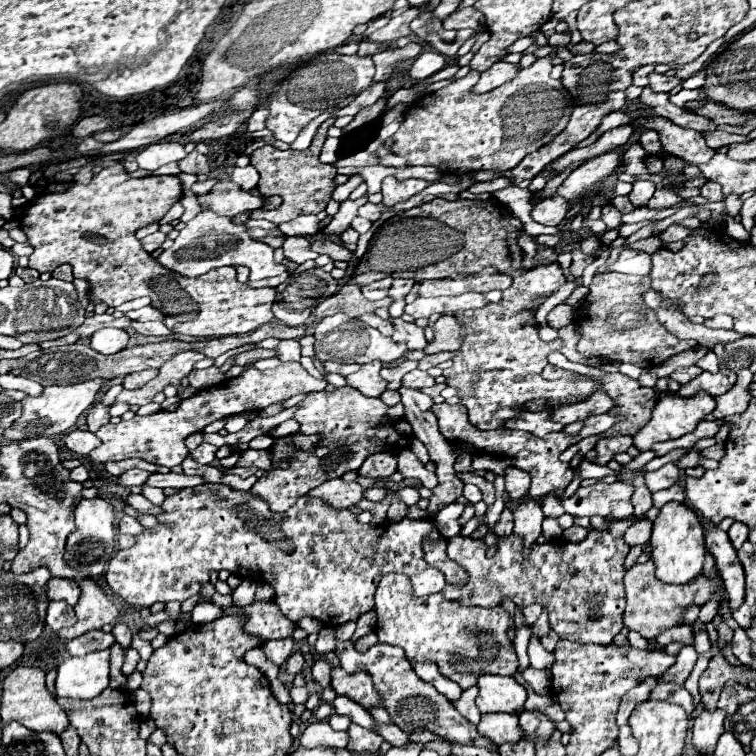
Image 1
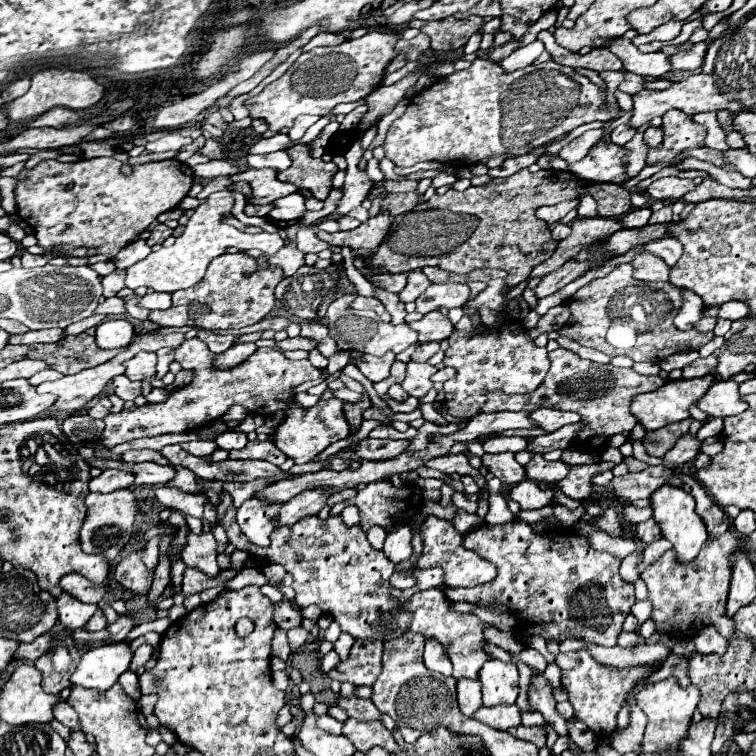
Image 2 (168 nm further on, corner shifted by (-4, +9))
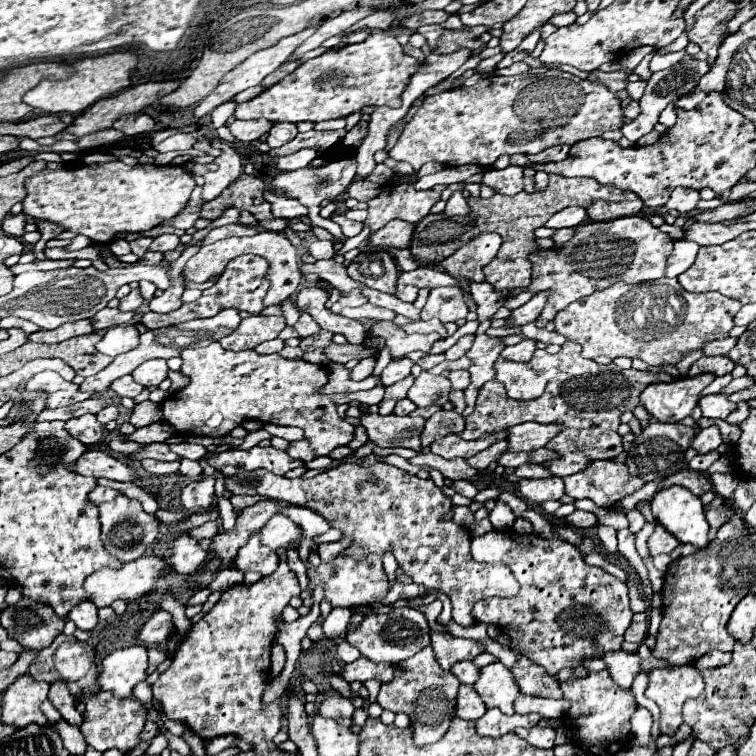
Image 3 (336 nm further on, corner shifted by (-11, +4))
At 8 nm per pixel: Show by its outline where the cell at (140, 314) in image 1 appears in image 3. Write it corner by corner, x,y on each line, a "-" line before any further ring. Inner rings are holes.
201,241
197,244
188,247
181,254
181,256
171,264
170,278
173,281
173,286
169,287
163,295
157,295
149,301
149,309
155,311
155,313
171,313
175,309
179,309
183,305
181,301
181,293
183,293
182,286
182,270
189,260
190,256
193,256
199,251
201,247

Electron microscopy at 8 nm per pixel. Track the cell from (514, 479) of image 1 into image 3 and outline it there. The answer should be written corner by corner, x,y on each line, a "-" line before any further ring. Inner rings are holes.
499,441
499,443
493,443
491,447
487,447
485,451
479,451
479,455
473,455
471,459
467,459
467,463
475,469
487,469
489,465
497,463
497,459
507,451
507,441

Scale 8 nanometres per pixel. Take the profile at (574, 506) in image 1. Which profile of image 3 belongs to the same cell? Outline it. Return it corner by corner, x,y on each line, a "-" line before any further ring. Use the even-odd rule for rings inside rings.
683,469
675,475
669,475
661,485
659,489
663,487
671,487
671,485
683,485
687,487
695,497
701,497
703,493
711,491
711,481
705,473
699,473
699,471
691,471
691,469

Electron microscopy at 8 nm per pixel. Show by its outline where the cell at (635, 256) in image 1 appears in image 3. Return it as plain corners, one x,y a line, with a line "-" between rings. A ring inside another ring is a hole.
677,241
673,253
667,259
665,275
667,277
679,277
683,271
687,271
693,265
693,261
697,257
697,251
699,251
697,243
693,243
693,241

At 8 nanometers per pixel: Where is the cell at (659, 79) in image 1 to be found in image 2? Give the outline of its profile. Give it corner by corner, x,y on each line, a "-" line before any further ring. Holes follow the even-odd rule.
694,44
690,50
686,52
678,52
670,58
672,70
696,70
702,66
704,54
706,54
706,44

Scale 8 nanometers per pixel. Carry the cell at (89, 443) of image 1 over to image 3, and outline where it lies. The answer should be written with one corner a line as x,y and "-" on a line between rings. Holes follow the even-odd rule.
81,415
81,417
73,417
65,423
65,429
71,437
79,439
83,445
91,447
95,443
99,443
99,439
103,437
105,427
97,421
95,415

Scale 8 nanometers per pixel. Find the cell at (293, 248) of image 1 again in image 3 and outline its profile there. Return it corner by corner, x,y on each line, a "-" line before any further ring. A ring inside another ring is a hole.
315,239
315,241
309,243
309,253
311,253
315,259
333,259
335,249
333,249
333,243
331,243
331,241

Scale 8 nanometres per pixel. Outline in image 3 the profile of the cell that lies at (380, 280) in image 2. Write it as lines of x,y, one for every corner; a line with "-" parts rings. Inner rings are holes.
399,285
397,287
397,297
401,299
401,301
407,301
407,303
413,303
415,299
417,299
417,287
413,287
413,285

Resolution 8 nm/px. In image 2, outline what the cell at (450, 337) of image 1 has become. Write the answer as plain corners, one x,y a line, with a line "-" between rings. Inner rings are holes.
436,310
430,312
430,314
426,314
418,322
410,322
410,326
412,326
412,330
416,330
420,334
420,344
442,342
454,330
454,324
450,322
450,318
444,316
444,314
440,314
440,312
436,312

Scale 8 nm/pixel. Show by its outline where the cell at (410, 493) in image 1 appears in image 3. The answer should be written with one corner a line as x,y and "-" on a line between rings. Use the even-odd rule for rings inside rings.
453,505
452,511
453,520
460,525
468,526
474,520
474,514
468,506

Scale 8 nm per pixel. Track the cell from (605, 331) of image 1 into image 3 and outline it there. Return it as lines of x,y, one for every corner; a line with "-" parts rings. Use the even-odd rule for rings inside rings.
661,277
657,281
629,285
615,283
603,291
595,291
557,313
555,331
583,345
583,357
599,355
639,357
659,369
661,363
675,365
687,351
701,349
713,339
727,339
735,327
733,317
741,303
719,293
689,293
677,279

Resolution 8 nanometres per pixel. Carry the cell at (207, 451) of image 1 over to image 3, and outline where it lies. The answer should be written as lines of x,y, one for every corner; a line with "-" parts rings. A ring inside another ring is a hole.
173,443
169,445
173,453
177,453
179,457
185,457
185,459
203,459
207,449
203,445
197,445
197,443

